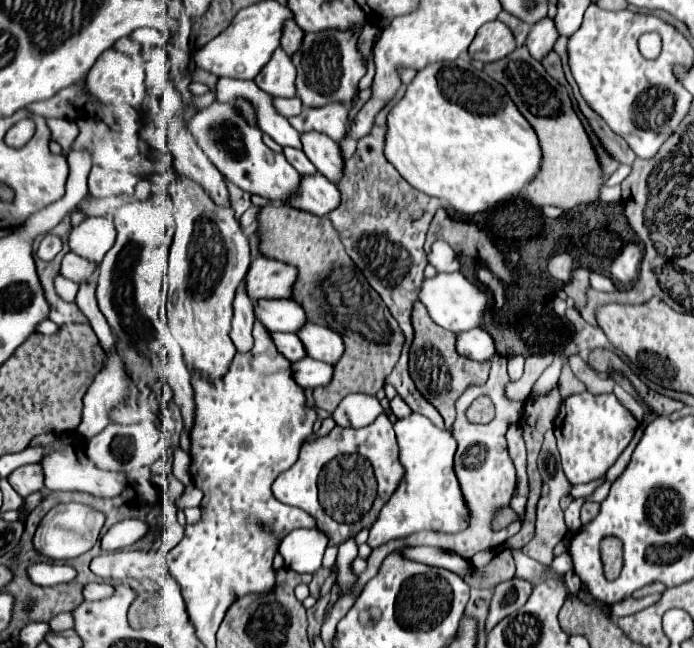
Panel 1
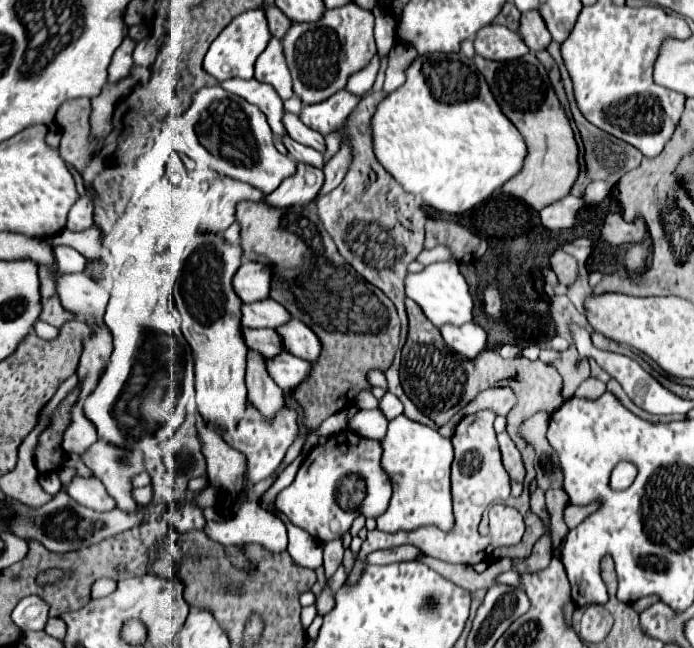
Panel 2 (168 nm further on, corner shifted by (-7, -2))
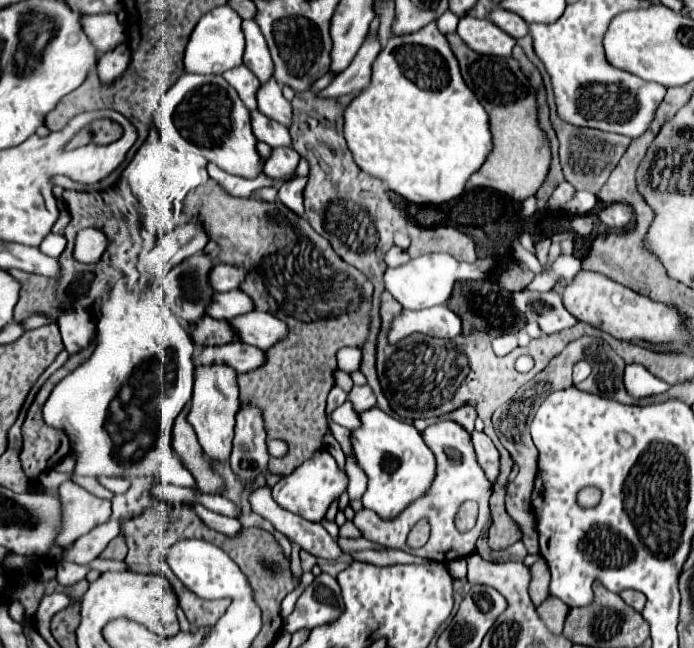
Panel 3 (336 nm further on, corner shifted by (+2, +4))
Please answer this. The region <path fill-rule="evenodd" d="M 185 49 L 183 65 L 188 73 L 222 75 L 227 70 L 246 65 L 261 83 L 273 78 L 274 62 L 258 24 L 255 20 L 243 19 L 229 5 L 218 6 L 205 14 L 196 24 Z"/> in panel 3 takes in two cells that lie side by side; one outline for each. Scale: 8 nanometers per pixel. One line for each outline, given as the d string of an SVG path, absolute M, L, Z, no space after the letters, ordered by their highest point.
M229 5L218 6L198 21L188 40L183 65L186 72L203 75L222 75L244 65L246 40L242 31L243 18Z
M243 19L242 31L246 40L244 65L254 73L259 82L267 83L273 78L275 66L262 31L255 20L249 19Z

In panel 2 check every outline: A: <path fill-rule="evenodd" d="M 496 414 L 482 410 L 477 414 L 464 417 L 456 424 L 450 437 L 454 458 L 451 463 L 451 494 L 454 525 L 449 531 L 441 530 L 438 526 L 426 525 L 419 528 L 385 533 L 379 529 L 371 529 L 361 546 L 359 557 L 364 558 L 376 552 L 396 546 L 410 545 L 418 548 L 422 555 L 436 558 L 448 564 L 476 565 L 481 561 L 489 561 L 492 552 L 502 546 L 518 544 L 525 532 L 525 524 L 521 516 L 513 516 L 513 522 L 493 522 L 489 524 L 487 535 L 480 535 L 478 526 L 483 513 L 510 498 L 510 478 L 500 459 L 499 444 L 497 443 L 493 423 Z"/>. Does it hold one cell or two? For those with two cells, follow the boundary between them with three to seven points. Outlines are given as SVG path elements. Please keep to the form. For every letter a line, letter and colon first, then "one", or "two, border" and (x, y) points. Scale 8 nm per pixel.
A: one

